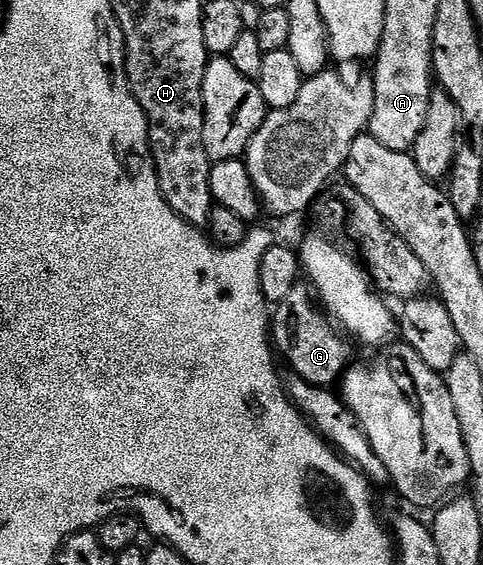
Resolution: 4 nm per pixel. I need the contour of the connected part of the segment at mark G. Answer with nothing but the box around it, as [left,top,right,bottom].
[271,283,350,389]

